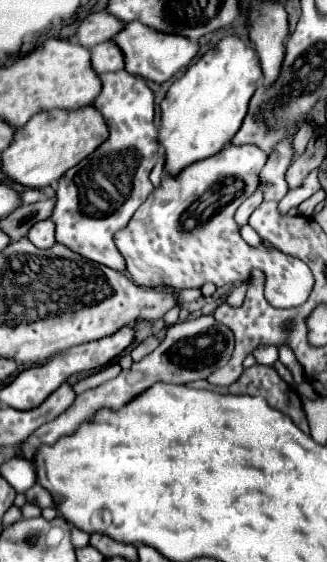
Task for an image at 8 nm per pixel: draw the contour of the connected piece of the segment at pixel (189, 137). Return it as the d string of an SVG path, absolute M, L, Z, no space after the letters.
M227 36L217 44L217 50L209 50L201 60L191 64L187 72L171 84L161 100L161 130L159 146L165 156L165 172L177 176L193 162L219 154L231 138L237 134L261 70L255 60L255 50L237 36Z

